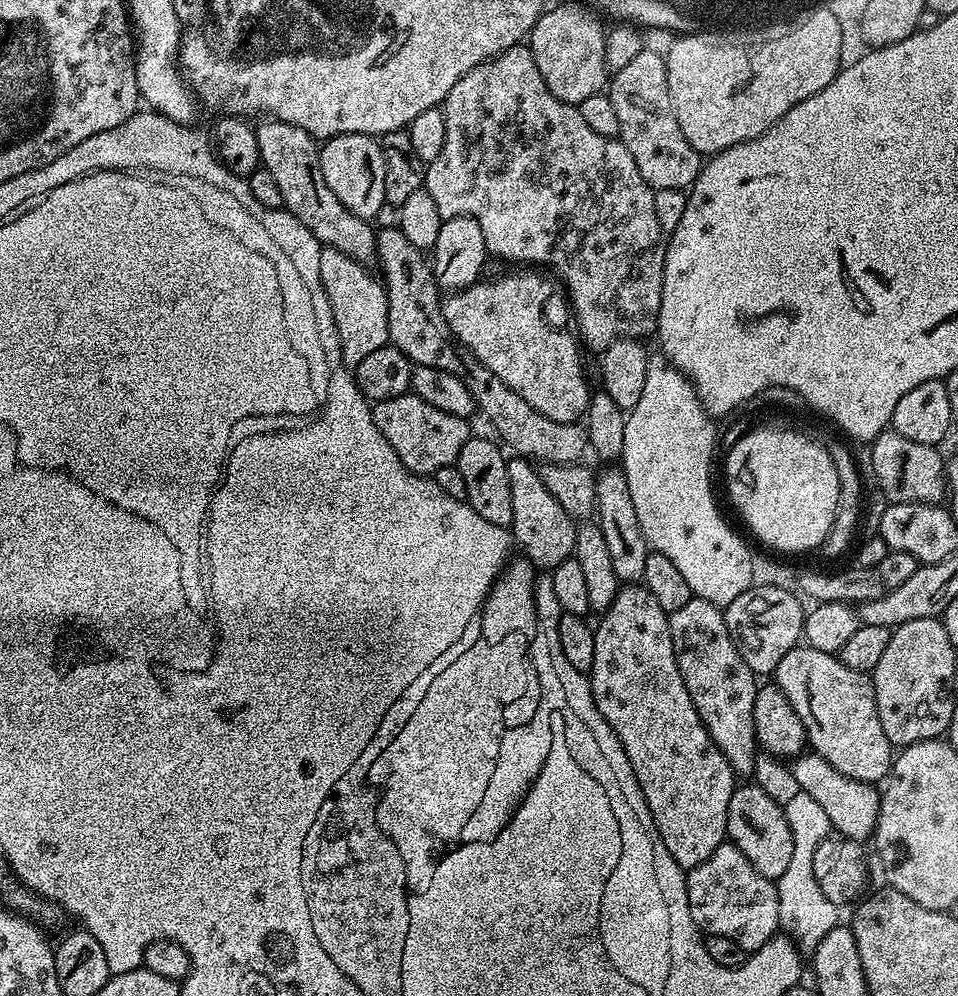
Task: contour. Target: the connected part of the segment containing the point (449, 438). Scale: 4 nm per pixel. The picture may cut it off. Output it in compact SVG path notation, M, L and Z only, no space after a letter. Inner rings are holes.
M415 394L395 396L389 400L377 400L372 404L374 426L382 430L382 438L390 442L394 454L411 472L431 477L442 466L456 463L462 446L470 439L469 421L462 416L446 414L430 402L422 402Z

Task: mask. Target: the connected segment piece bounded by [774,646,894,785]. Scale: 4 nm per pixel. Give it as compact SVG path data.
M797 646L778 662L774 683L786 694L790 706L804 723L807 743L818 750L834 770L864 784L875 785L887 777L894 759L894 746L882 730L876 709L876 692L863 672L850 670L839 655Z

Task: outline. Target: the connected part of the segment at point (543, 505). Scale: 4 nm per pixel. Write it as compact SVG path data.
M512 458L508 460L510 474L510 490L514 502L514 518L510 529L515 543L524 547L523 555L532 562L537 569L551 570L576 551L577 525L573 517L558 506L558 498L542 486L539 471L527 459Z

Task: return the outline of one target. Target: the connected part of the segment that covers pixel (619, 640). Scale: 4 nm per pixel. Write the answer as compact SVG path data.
M632 582L621 587L614 602L599 617L594 631L594 666L590 673L592 697L600 711L600 720L609 724L626 750L626 758L640 783L642 794L652 812L651 824L670 852L670 858L685 870L697 868L720 844L728 830L728 807L734 787L734 773L722 750L710 738L690 694L682 682L674 658L668 613L658 606L650 590Z

